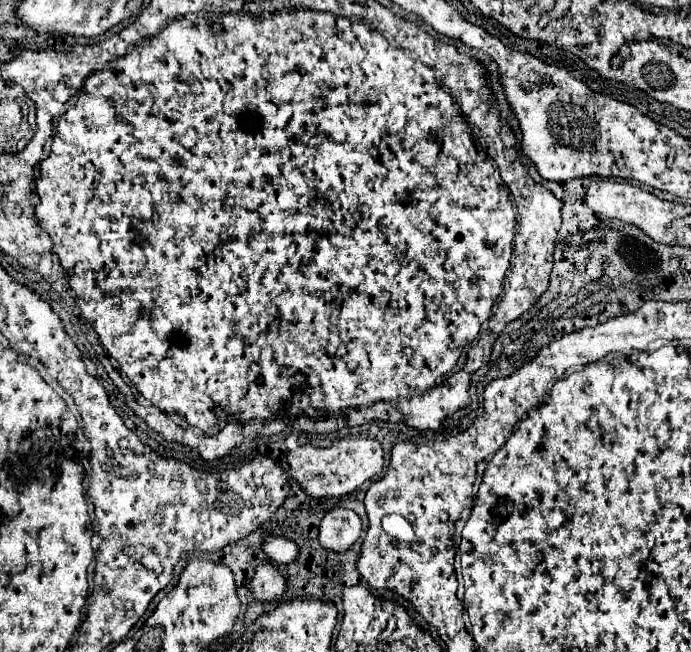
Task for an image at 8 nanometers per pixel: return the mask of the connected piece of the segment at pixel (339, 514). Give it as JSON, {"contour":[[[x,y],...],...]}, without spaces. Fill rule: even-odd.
{"contour":[[[335,508],[325,514],[319,526],[321,546],[335,553],[349,550],[361,538],[361,520],[353,510]]]}

